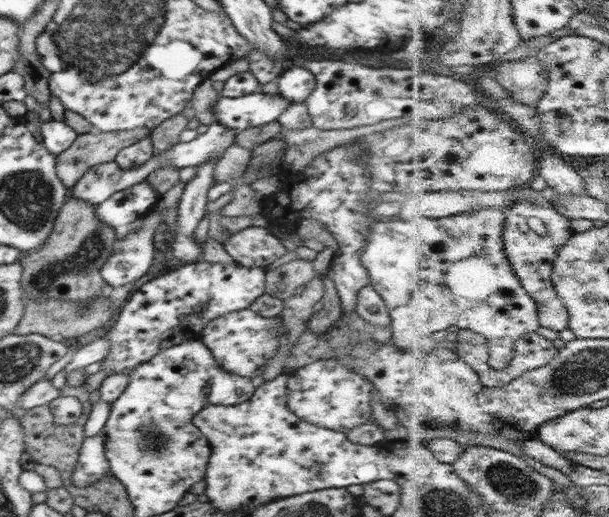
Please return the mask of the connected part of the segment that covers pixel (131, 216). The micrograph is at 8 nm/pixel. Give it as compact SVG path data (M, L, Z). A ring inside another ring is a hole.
M148 181L134 184L120 192L115 192L104 202L95 205L98 222L116 229L130 226L141 216L148 214L158 201L158 193Z

